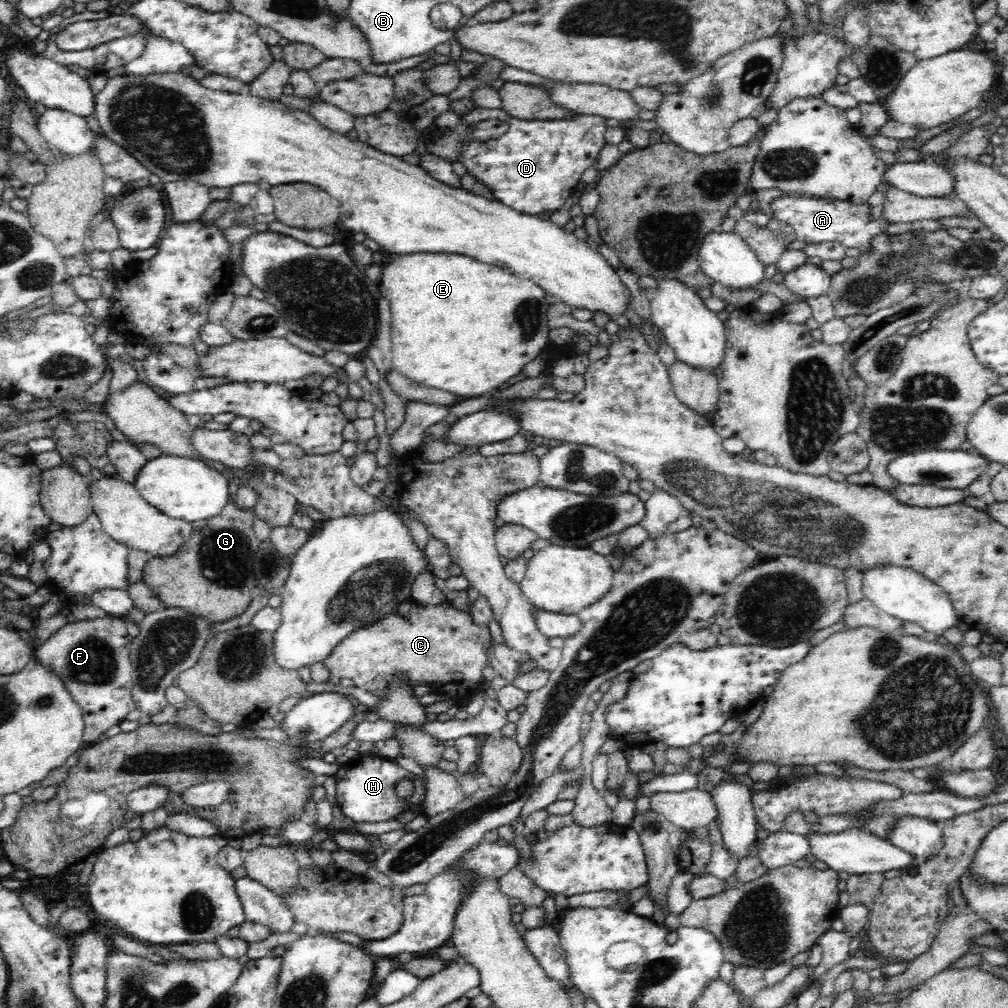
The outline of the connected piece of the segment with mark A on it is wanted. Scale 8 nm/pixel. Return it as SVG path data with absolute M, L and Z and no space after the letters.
M784 195L775 198L770 204L772 216L790 225L795 232L795 238L804 240L807 244L820 244L824 241L841 242L847 249L858 248L860 252L873 251L872 240L882 234L890 225L890 221L882 216L870 219L869 204L854 204L848 200L816 198L798 195Z

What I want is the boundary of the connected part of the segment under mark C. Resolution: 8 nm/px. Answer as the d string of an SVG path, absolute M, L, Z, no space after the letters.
M445 601L437 606L413 604L408 618L390 612L383 616L382 620L362 627L342 639L324 664L330 675L353 680L358 688L368 690L379 697L388 694L390 688L396 684L406 684L410 690L418 684L428 684L434 692L438 692L440 698L452 698L452 684L454 690L464 688L466 692L468 688L470 692L476 692L478 685L484 682L482 671L489 664L488 646L491 642L489 628L474 624L469 612L460 612Z

